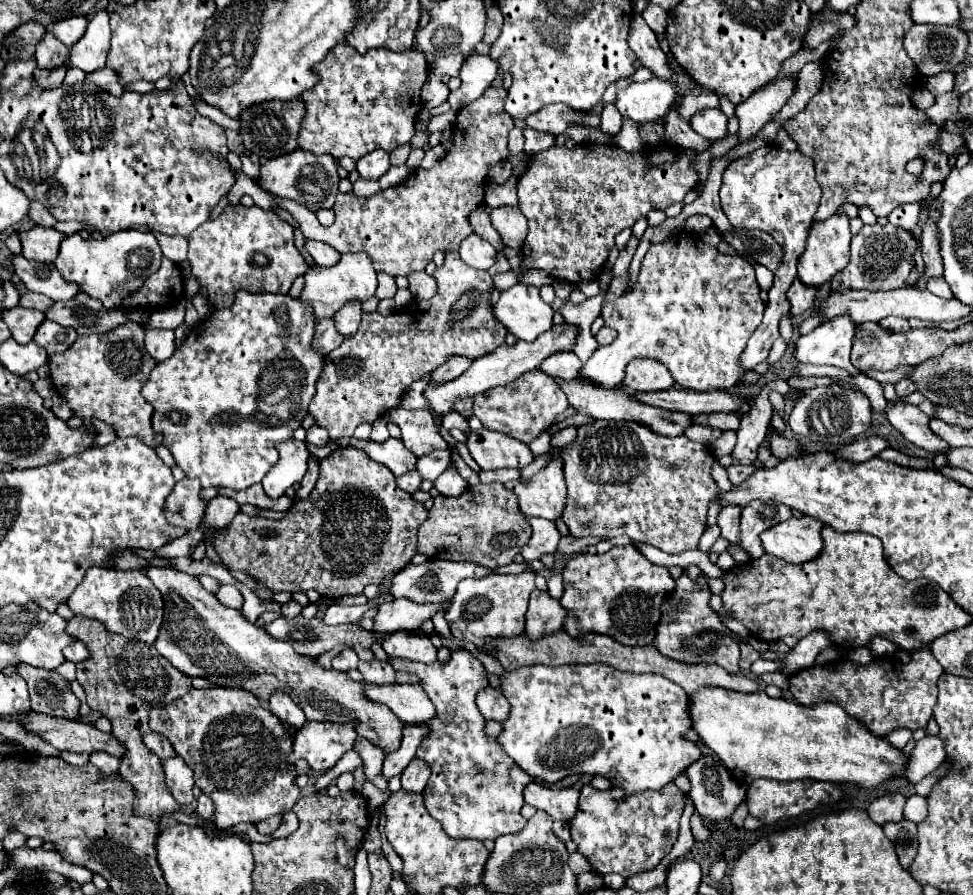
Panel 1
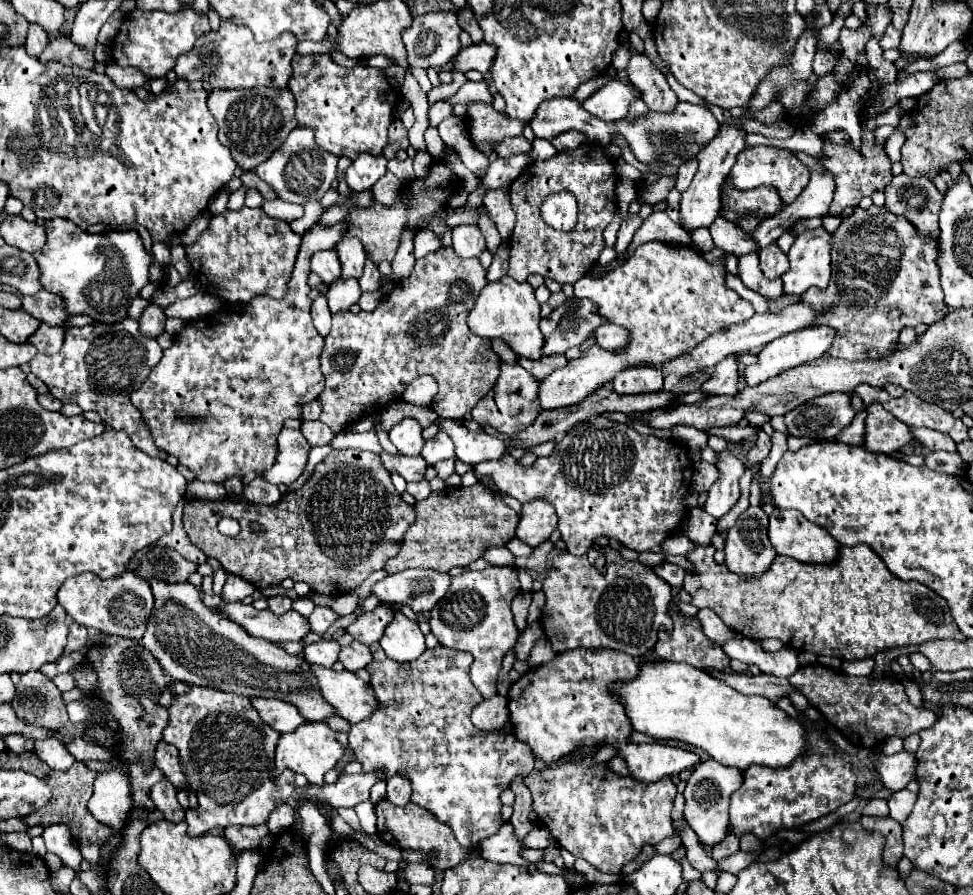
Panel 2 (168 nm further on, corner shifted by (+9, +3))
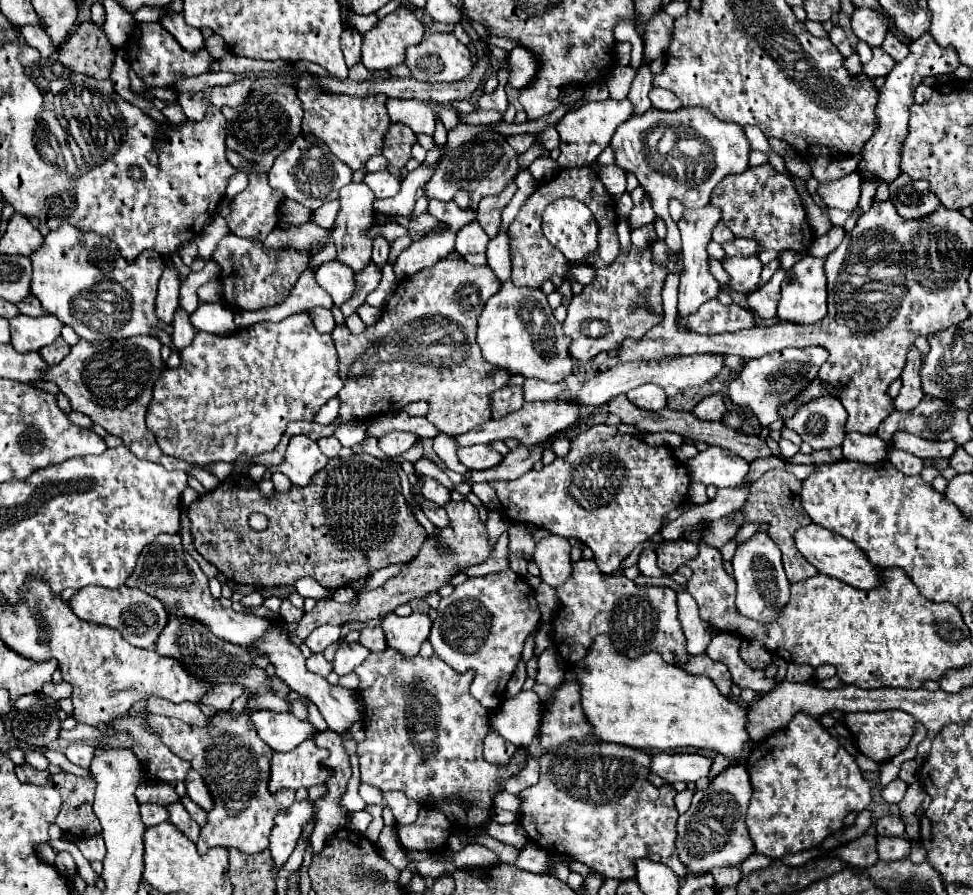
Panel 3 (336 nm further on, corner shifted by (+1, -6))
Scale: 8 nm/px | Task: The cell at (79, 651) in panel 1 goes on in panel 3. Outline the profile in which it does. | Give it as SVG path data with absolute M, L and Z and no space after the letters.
M61 681L61 683L49 683L47 687L43 687L43 693L55 701L61 701L61 699L67 699L71 697L71 685Z

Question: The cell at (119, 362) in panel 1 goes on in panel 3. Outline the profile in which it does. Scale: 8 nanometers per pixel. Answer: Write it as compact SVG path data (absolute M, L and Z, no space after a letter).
M137 335L135 339L121 339L115 343L89 343L81 339L75 347L71 347L71 353L63 359L63 363L49 367L45 379L59 385L75 411L89 415L93 423L101 425L109 435L121 437L123 445L127 445L137 457L147 457L149 451L151 461L157 461L167 469L187 471L191 465L175 457L167 457L155 443L153 433L145 423L147 407L153 397L153 385L163 371L159 349L159 339L147 335Z

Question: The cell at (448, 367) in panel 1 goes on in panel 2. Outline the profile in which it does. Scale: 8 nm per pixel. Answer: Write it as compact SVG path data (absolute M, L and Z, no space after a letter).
M419 376L415 378L407 390L403 392L403 400L415 406L429 406L433 396L437 394L437 380L433 376Z

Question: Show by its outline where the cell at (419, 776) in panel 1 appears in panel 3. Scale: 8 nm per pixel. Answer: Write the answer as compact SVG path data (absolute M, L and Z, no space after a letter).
M381 791L381 793L399 825L411 825L417 819L419 803L415 803L413 799L407 799L407 795L403 795L401 791Z

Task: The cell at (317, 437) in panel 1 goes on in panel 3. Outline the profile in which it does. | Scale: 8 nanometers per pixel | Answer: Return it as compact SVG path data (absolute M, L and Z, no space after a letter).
M323 437L317 441L321 451L327 455L327 457L337 457L339 451L341 451L341 443L335 439L335 437Z

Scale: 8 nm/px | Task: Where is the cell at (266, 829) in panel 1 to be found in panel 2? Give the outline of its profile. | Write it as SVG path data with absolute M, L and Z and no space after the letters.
M267 824L259 826L229 826L225 828L225 840L229 842L233 856L245 848L259 848L261 838L267 834Z

